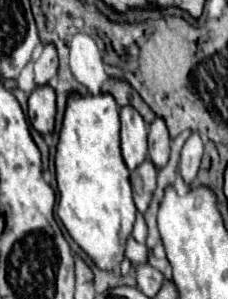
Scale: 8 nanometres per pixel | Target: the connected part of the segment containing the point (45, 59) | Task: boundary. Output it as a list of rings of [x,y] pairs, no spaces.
[[[46,44],[40,60],[34,64],[34,82],[36,82],[36,86],[46,86],[57,75],[57,70],[57,50],[52,44]]]

